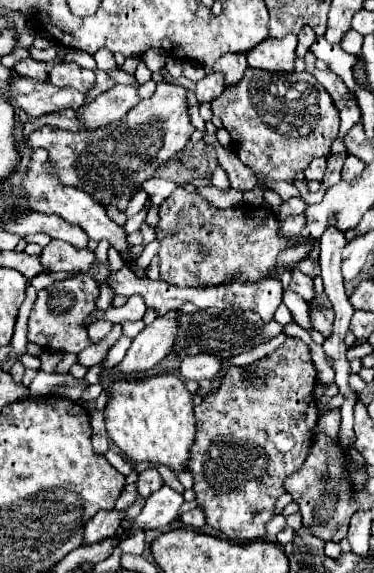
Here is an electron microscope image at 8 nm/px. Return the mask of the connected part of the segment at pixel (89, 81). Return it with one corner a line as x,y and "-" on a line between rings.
57,62
49,72
49,82
53,86
71,86
79,92
89,92
95,82
95,72
87,70
75,62

